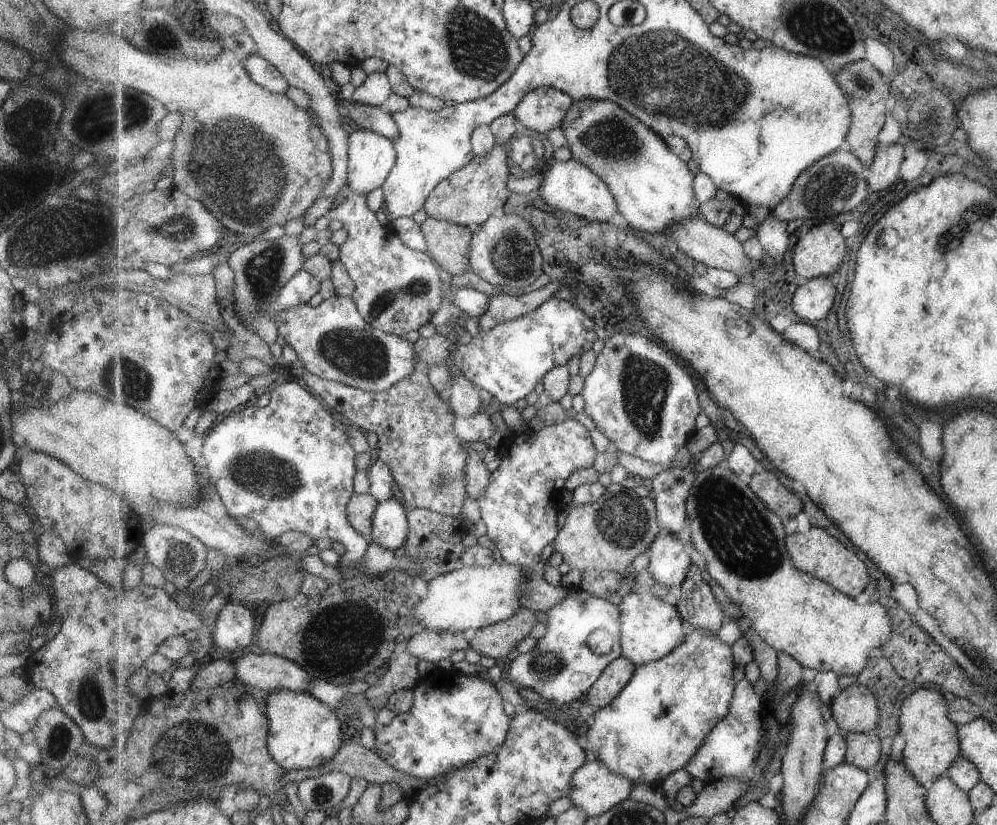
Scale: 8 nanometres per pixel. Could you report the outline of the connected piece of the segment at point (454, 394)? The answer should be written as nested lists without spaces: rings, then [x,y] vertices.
[[[453,376],[450,382],[451,396],[449,402],[452,404],[452,409],[456,416],[463,416],[463,418],[471,418],[475,414],[479,414],[483,400],[479,390],[473,386],[467,377]]]

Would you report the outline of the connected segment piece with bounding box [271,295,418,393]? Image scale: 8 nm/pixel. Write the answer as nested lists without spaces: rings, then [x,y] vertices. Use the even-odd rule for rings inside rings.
[[[339,295],[325,299],[316,307],[300,304],[279,311],[271,320],[292,346],[304,368],[323,379],[337,381],[364,391],[389,391],[400,380],[413,375],[417,367],[417,349],[404,337],[373,328],[351,297]]]

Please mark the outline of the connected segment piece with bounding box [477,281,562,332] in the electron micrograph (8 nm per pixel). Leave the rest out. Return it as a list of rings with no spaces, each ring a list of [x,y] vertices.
[[[551,281],[536,291],[529,291],[520,296],[507,295],[505,292],[493,295],[487,312],[477,322],[479,330],[488,332],[498,324],[505,321],[514,321],[533,312],[536,308],[551,300],[553,294],[561,286],[561,283]]]

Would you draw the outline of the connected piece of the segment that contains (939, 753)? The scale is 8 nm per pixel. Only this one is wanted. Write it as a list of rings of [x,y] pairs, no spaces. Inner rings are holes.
[[[937,688],[921,689],[906,698],[902,704],[900,730],[906,739],[902,761],[926,789],[945,776],[962,754],[958,725],[951,720],[946,696]]]

